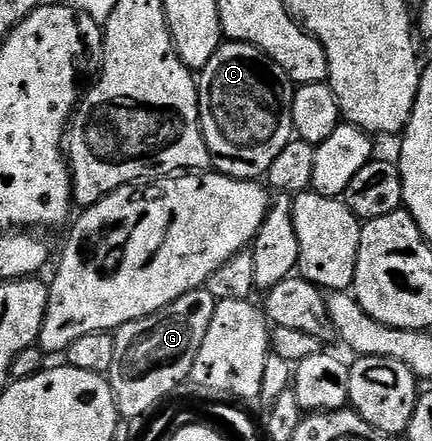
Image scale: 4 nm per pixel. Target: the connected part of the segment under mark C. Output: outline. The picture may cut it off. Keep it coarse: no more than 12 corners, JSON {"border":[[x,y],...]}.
{"border":[[225,41],[196,76],[218,175],[250,181],[295,138],[295,84]]}

